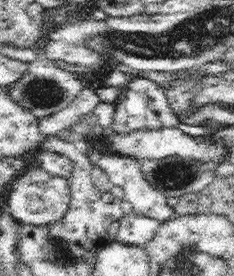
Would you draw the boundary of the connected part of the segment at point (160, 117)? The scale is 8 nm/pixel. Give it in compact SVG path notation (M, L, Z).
M146 74L134 79L129 77L126 99L115 104L114 122L110 127L129 131L140 127L181 126L180 114L172 109L160 83L161 78Z

